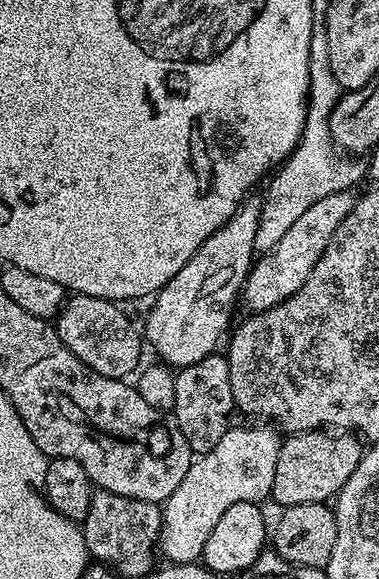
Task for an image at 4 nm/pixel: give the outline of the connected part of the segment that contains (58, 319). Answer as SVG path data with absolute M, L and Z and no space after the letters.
M72 294L65 299L63 308L56 313L54 327L58 338L62 338L70 354L90 366L90 370L111 380L127 381L141 367L142 336L137 325L135 328L131 318L120 308L123 307L119 303L110 300Z

